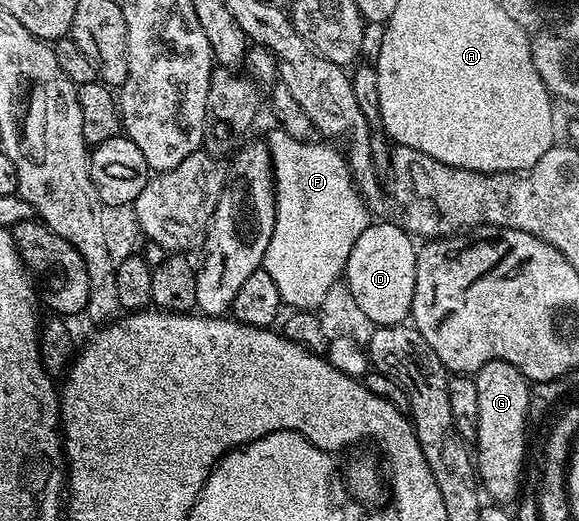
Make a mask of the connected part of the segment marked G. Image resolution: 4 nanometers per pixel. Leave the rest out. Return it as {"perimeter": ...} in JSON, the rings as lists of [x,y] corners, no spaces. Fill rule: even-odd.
{"perimeter":[[[502,359],[487,361],[487,365],[480,367],[475,380],[478,387],[479,411],[477,421],[477,434],[475,438],[475,463],[479,476],[479,483],[487,492],[490,500],[501,505],[509,505],[509,502],[517,495],[517,486],[521,483],[521,466],[525,463],[525,423],[529,419],[529,389],[530,380]]]}

